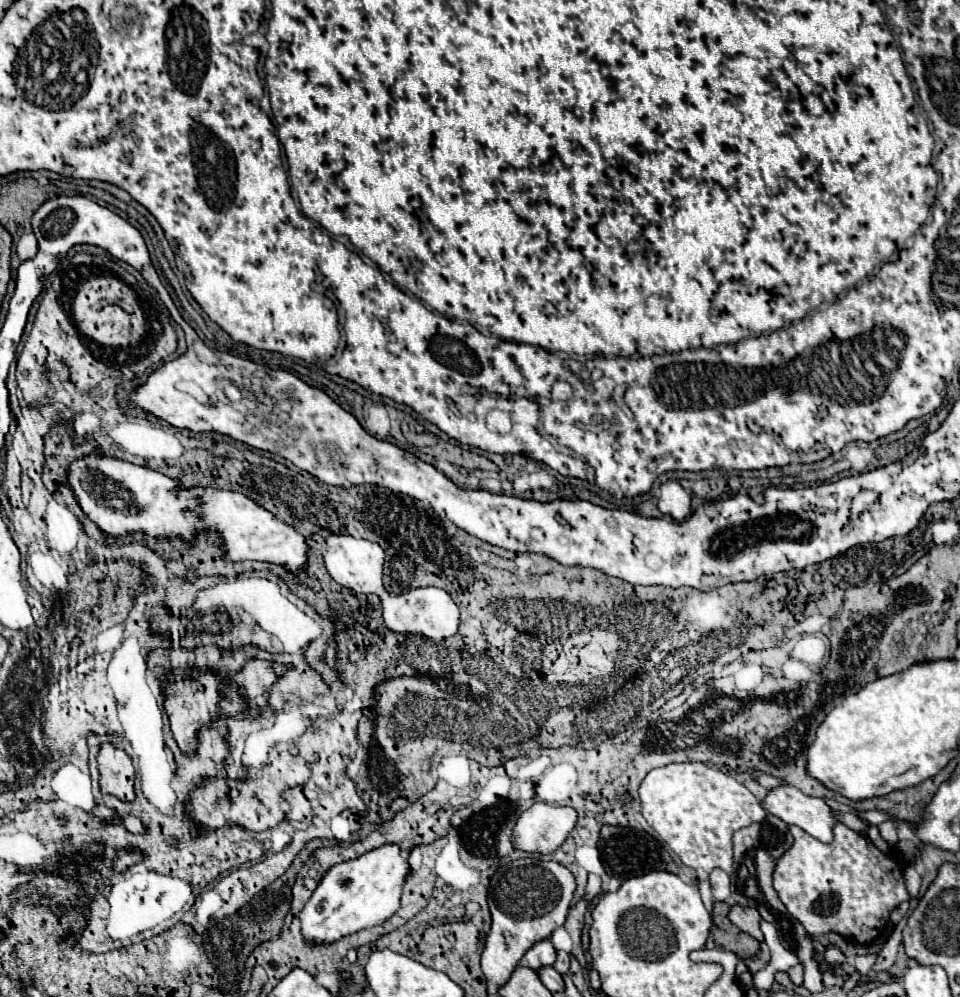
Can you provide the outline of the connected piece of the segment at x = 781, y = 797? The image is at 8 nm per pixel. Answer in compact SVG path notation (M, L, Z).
M775 786L767 792L767 796L761 800L761 806L775 814L777 818L781 818L785 824L795 824L799 826L801 830L805 830L807 834L811 834L813 838L821 840L821 842L831 842L833 840L833 832L831 828L835 826L835 818L831 816L831 808L821 800L821 798L815 798L815 796L807 796L803 794L799 788L793 788L793 786Z

